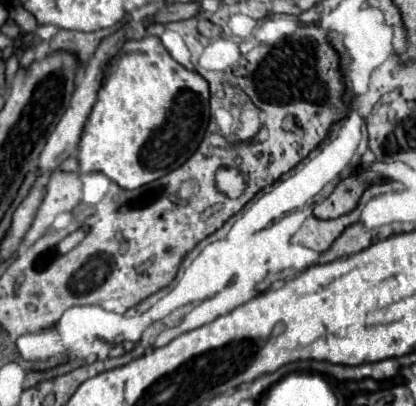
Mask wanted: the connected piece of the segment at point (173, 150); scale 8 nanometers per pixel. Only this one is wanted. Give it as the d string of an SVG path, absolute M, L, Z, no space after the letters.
M158 36L128 40L116 58L120 58L116 68L106 74L98 90L98 100L92 106L92 112L84 126L76 158L80 164L80 174L102 172L120 188L136 190L176 170L196 152L208 126L210 92L208 82L200 74L188 72L184 66L172 60Z

